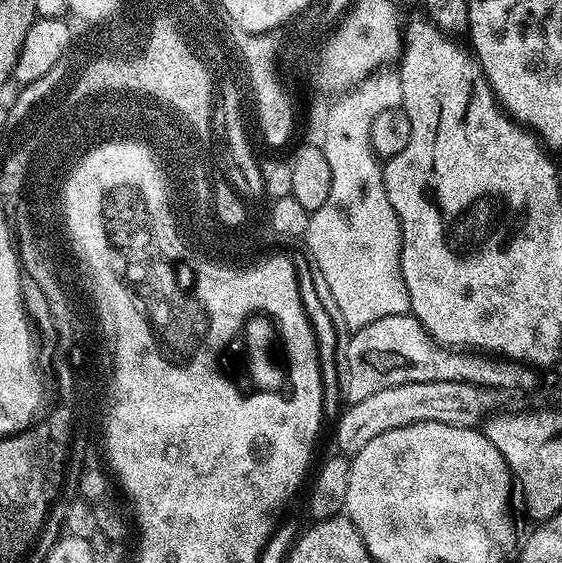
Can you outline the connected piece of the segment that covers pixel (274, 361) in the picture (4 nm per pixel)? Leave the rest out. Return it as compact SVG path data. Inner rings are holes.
M266 320L254 324L242 324L238 332L216 352L216 372L238 392L238 394L258 394L256 380L260 382L262 394L290 394L292 380L290 380L290 360L286 356L286 346L276 344L270 340L270 326Z

